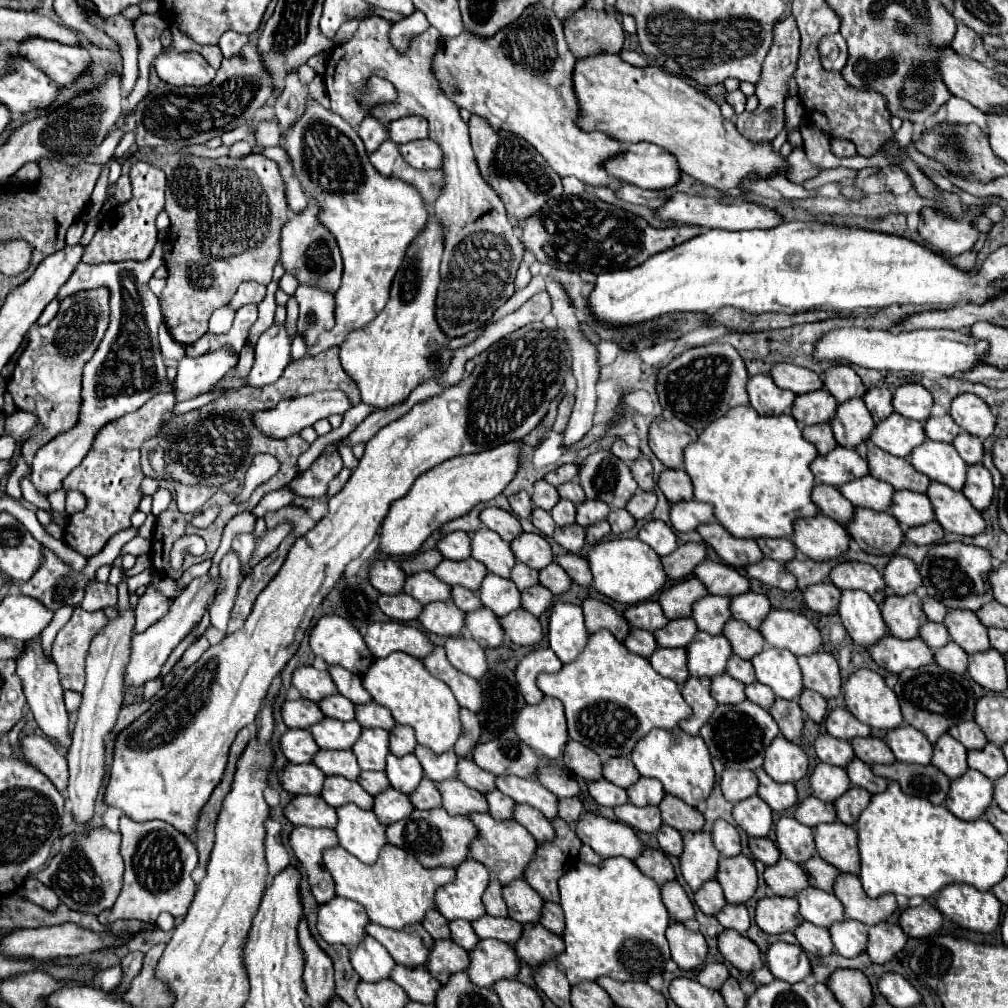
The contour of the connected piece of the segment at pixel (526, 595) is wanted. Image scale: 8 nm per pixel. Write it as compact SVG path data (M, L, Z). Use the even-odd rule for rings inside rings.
M534 585L526 591L522 591L522 607L536 617L540 617L552 605L554 605L554 595L550 589L544 589L542 585Z

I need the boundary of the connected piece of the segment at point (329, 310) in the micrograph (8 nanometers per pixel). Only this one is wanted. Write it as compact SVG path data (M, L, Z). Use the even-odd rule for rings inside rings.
M300 285L294 293L300 305L298 333L304 337L306 349L316 345L320 333L332 329L334 325L334 295L322 293L320 289Z

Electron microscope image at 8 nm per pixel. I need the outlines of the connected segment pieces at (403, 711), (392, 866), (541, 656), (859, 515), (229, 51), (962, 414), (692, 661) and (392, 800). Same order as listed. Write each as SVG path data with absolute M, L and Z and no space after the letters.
M396 651L384 659L376 659L368 673L362 675L362 683L376 703L390 709L392 717L400 725L408 725L416 731L416 739L420 745L436 753L446 753L458 741L462 733L460 705L448 685L432 677L428 669L424 669L424 663L420 659L402 651Z
M390 843L380 851L380 859L374 865L366 865L358 861L342 847L326 849L324 867L332 873L336 881L336 895L360 903L368 911L372 923L390 929L404 929L406 925L422 923L426 913L436 907L434 893L456 879L454 869L448 867L426 869L408 851L398 849Z
M536 649L528 653L528 657L524 657L516 667L516 679L524 699L530 705L538 705L544 699L544 693L540 693L536 677L540 673L558 673L560 669L562 661L556 657L556 653L552 653L552 649Z
M858 507L850 525L846 525L852 539L862 551L872 555L894 555L904 543L904 531L896 517Z
M226 31L222 37L220 37L220 51L226 59L234 57L236 53L240 53L240 49L250 41L248 35L240 35L236 31Z
M972 393L958 395L952 401L950 415L970 435L976 435L980 439L988 439L994 435L996 415L980 397L976 397Z
M698 631L694 641L688 645L688 669L692 677L712 679L726 673L728 657L732 657L732 645L724 635L710 637Z
M386 789L384 793L378 793L374 797L374 813L380 819L380 823L384 823L384 825L400 821L400 819L408 817L412 811L414 811L414 807L412 807L410 797L396 789Z

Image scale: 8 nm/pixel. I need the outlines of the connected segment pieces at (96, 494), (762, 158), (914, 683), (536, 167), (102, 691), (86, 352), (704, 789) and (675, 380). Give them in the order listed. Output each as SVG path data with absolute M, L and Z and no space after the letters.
M158 393L152 397L152 401L146 401L134 413L104 425L104 429L96 433L92 449L86 453L84 461L66 477L64 489L80 491L86 497L86 509L70 515L68 525L64 527L64 541L84 557L100 553L112 535L130 527L130 517L142 499L140 483L144 473L140 469L140 447L144 441L160 435L160 429L164 429L164 425L174 415L172 407L174 395Z
M596 53L596 57L576 59L572 83L574 83L576 101L578 101L576 123L580 125L580 129L602 131L620 143L638 143L638 141L654 143L664 151L668 151L670 155L674 155L684 173L720 191L738 187L738 183L750 173L768 177L776 171L782 171L782 173L786 171L786 159L782 155L776 155L772 147L766 143L754 145L748 139L744 139L736 131L736 127L722 117L720 107L712 99L708 99L704 93L698 93L680 77L668 75L668 71L664 71L662 67L656 67L656 65L634 67L626 63L618 53Z
M936 663L920 669L902 671L894 691L898 695L904 721L916 727L918 731L922 731L930 743L940 739L948 731L948 727L974 719L976 697L974 697L970 679L966 679L964 675L956 675L946 669L940 669L940 665Z
M472 115L470 117L470 139L476 155L478 169L482 177L492 185L492 189L504 201L510 221L524 223L532 213L540 211L546 201L562 195L560 175L544 161L544 157L522 137L508 131L492 131L486 121Z
M120 613L118 619L110 621L100 635L94 637L92 649L86 657L86 687L82 691L82 705L78 709L76 729L72 733L72 749L68 751L68 801L70 811L78 823L88 823L94 815L94 801L104 777L104 737L116 723L118 711L122 707L124 693L124 667L130 657L130 635L134 629L134 613Z
M88 289L76 295L66 297L60 303L56 317L44 325L32 325L28 331L30 343L26 345L24 353L20 355L14 375L10 377L6 391L12 395L16 409L30 411L38 417L42 429L32 433L24 447L22 455L28 465L32 465L32 457L36 453L36 443L52 441L52 437L68 431L76 425L80 415L80 391L82 391L82 369L96 353L104 333L108 327L108 289Z
M680 727L672 731L652 729L644 739L636 743L632 751L632 761L642 777L658 779L668 795L674 795L692 807L696 805L694 793L700 799L706 799L716 783L716 771L712 767L712 757L708 753L708 747L704 745L704 739L688 735Z
M710 343L704 347L688 349L680 357L664 365L658 373L656 389L660 395L660 403L666 411L702 433L704 427L708 427L714 419L724 417L728 409L750 403L746 393L748 379L750 375L746 371L746 365L732 345Z

